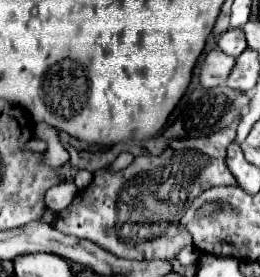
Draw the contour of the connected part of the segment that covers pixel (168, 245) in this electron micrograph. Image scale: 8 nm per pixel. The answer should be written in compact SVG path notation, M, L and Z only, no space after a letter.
M231 127L199 141L199 139L177 139L173 141L163 155L153 157L135 157L133 163L117 173L109 173L107 169L99 169L93 175L93 181L87 189L79 191L73 199L73 203L63 209L51 225L53 229L63 231L65 235L75 235L79 239L89 239L101 249L113 253L121 259L175 259L183 247L189 243L187 231L177 231L179 217L183 215L183 209L203 191L215 185L235 185L235 177L225 165L225 151L227 145L235 139L235 131Z

